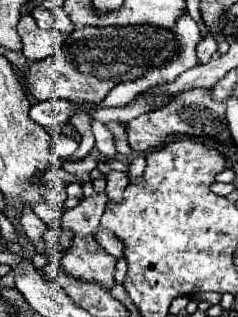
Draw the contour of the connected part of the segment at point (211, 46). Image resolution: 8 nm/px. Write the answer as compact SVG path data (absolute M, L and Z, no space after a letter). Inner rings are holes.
M208 35L206 39L202 39L202 41L198 43L198 47L196 47L200 63L206 63L206 61L210 61L210 59L212 59L212 55L216 53L216 49L218 49L218 45L216 45L216 39L214 39L212 35Z

